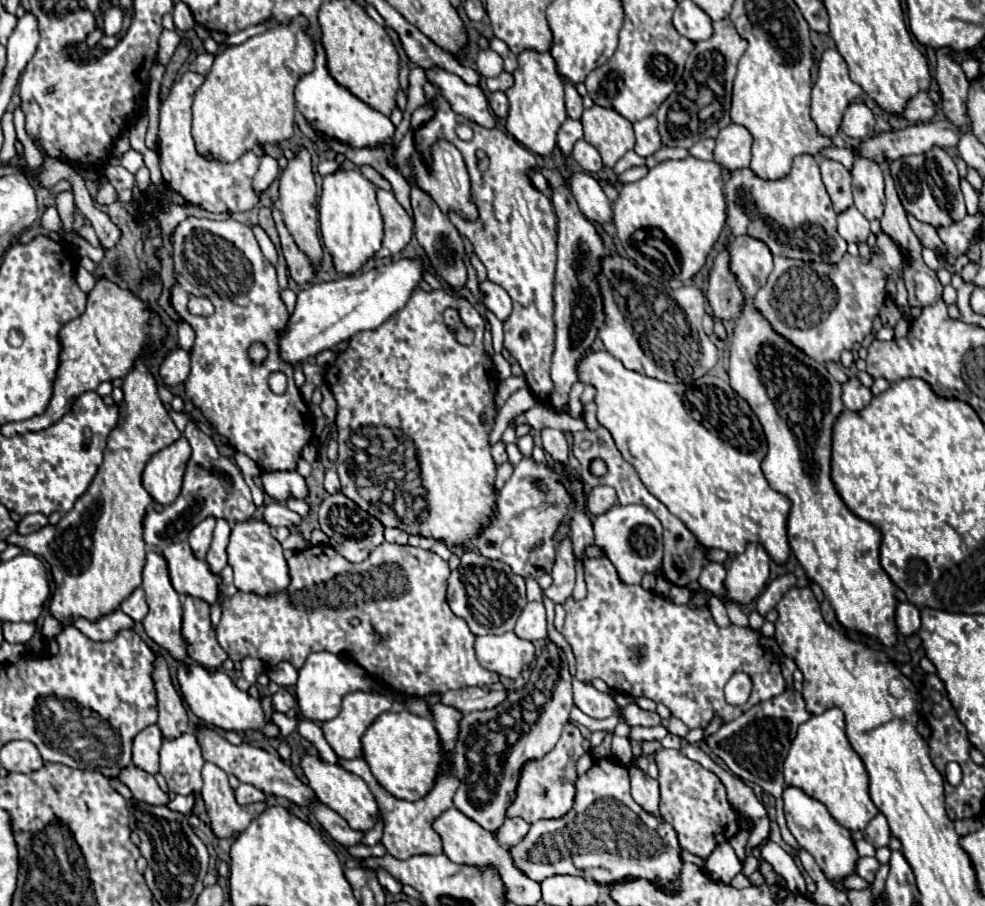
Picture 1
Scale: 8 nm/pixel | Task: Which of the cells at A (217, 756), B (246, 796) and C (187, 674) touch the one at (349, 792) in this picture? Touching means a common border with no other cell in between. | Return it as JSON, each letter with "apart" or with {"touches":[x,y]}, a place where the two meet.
{"A":{"touches":[313,791]},"B":"apart","C":"apart"}

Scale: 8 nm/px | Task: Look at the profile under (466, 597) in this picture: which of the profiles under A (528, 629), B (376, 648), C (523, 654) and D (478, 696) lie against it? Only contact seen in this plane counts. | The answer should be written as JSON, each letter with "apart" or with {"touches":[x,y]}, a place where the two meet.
{"A":{"touches":[519,616]},"B":{"touches":[452,610]},"C":{"touches":[494,634]},"D":"apart"}

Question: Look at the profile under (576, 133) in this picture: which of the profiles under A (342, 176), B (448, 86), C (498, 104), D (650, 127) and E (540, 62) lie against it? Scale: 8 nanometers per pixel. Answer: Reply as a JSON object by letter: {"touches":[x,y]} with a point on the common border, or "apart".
{"A":"apart","B":"apart","C":"apart","D":"apart","E":{"touches":[558,129]}}

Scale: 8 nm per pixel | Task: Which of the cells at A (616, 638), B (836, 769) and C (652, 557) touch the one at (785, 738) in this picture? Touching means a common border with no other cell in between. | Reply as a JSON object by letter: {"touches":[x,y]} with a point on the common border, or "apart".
{"A":{"touches":[753,706]},"B":{"touches":[789,748]},"C":"apart"}

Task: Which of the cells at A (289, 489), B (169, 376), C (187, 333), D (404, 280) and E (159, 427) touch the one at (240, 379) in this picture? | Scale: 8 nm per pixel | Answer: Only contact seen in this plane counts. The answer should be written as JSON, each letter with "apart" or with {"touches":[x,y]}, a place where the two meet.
{"A":{"touches":[278,470]},"B":{"touches":[189,367]},"C":{"touches":[192,330]},"D":{"touches":[279,344]},"E":"apart"}

